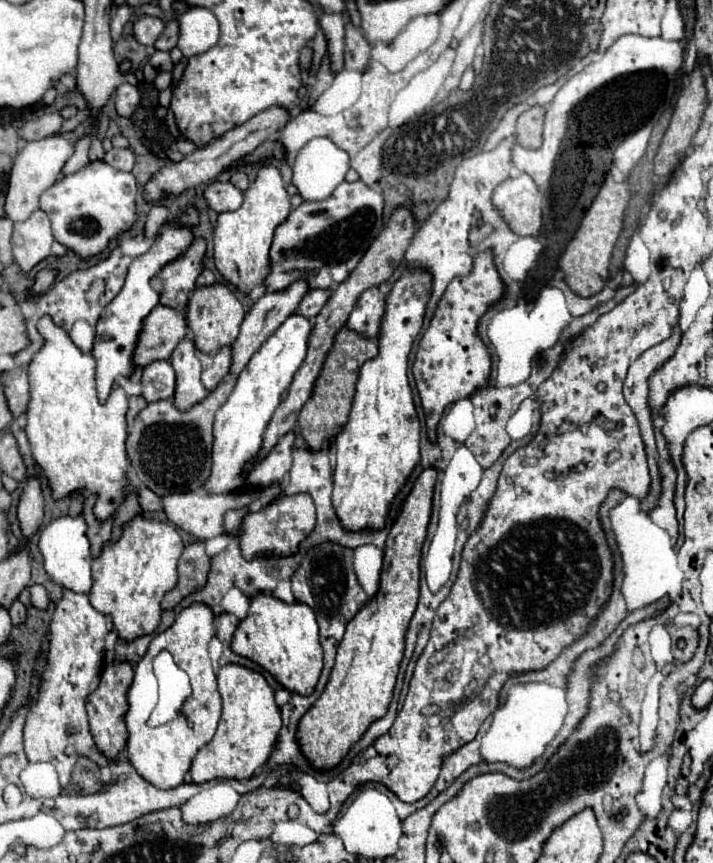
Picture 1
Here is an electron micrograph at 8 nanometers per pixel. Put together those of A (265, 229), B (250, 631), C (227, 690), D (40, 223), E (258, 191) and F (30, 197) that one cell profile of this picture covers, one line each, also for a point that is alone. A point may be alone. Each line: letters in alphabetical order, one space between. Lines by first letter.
A E
B
C
D
F

